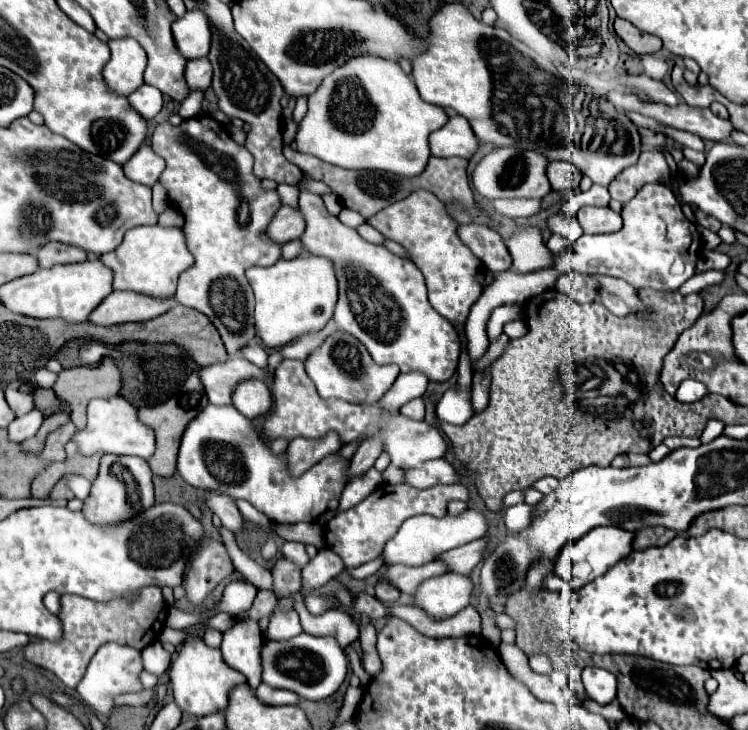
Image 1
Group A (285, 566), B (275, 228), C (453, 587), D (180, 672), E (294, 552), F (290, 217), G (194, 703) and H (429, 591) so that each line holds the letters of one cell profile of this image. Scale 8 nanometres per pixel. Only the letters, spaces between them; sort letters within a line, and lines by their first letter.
A
B F
C H
D G
E

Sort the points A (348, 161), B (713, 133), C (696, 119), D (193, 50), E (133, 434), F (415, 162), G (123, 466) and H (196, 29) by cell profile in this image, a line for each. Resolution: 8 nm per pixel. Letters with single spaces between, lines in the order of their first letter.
A F
B C
D H
E
G

